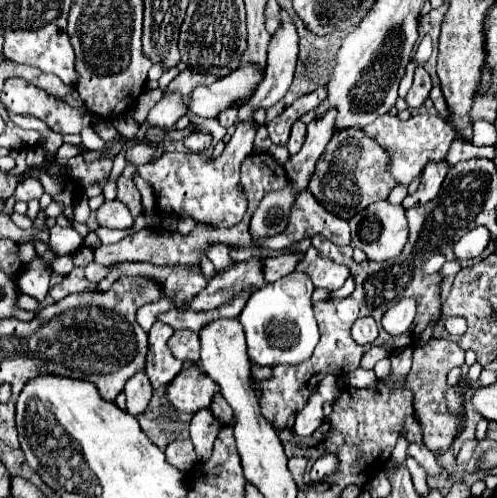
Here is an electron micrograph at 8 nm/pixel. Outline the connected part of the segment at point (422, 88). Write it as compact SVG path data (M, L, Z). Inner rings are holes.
M416 67L414 73L414 83L406 95L406 103L412 111L418 111L424 101L430 97L430 89L432 89L432 77L424 67Z

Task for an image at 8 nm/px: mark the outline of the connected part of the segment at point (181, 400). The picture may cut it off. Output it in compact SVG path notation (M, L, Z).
M196 367L182 369L182 373L176 375L176 381L168 385L166 399L176 409L182 409L186 413L196 413L198 409L204 409L210 405L212 395L218 391L218 385L204 373L200 373Z

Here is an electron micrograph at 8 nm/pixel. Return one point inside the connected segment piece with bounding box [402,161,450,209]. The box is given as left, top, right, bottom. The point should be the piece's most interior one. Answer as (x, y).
(433, 175)

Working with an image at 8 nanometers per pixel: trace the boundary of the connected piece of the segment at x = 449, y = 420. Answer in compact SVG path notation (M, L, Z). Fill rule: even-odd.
M432 339L428 343L428 347L414 349L412 369L410 369L408 377L404 379L404 387L412 391L412 407L414 407L416 419L418 419L422 435L424 435L424 445L432 453L444 453L454 443L458 421L454 415L448 413L448 407L442 397L442 383L446 389L448 387L448 383L446 383L448 371L452 367L462 367L462 365L464 365L464 351L454 341Z

